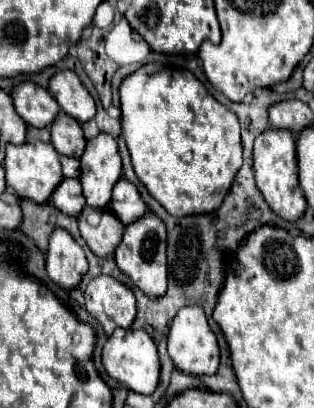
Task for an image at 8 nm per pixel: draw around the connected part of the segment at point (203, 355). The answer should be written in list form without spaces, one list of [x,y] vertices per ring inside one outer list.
[[[185,305],[179,309],[167,335],[167,349],[177,369],[187,375],[215,375],[219,369],[219,345],[199,305]]]

